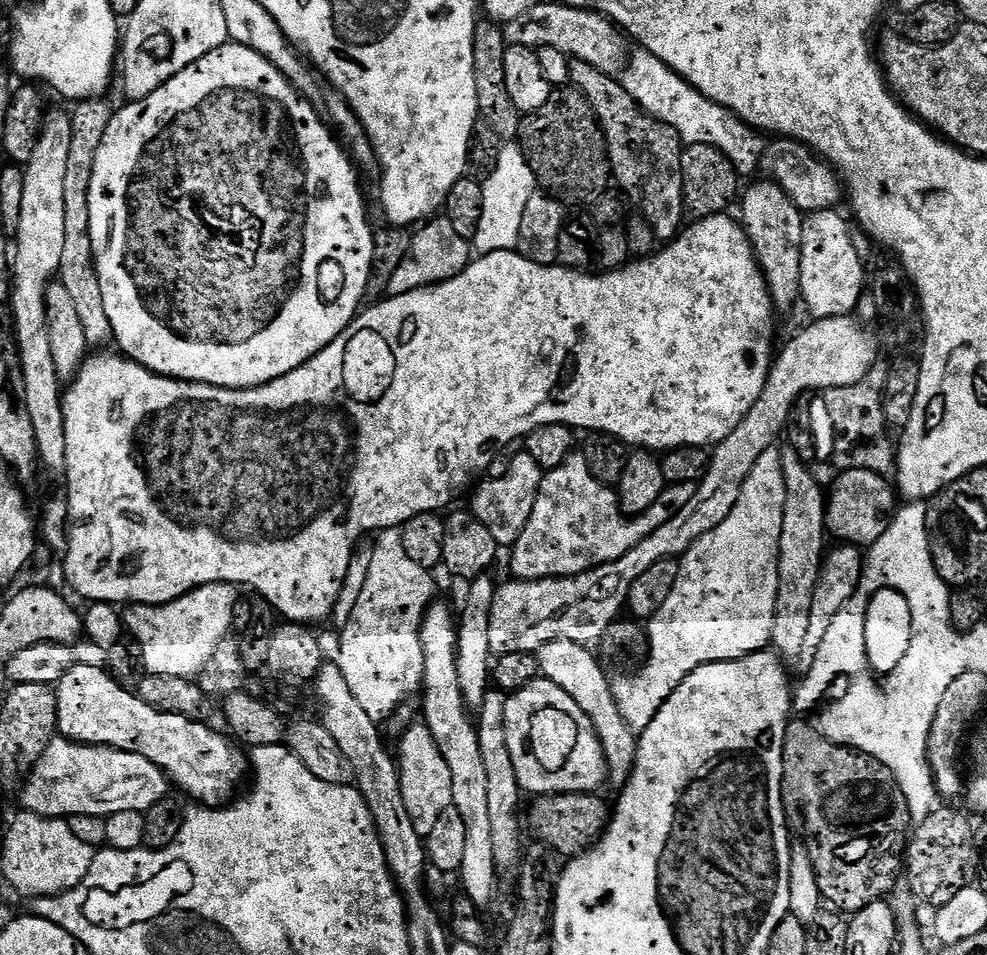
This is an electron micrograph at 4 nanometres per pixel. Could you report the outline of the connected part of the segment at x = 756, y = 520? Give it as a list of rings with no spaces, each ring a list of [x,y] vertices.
[[[779,447],[767,448],[754,462],[754,470],[746,478],[742,486],[742,494],[738,494],[738,502],[734,510],[730,510],[730,518],[722,522],[710,534],[702,534],[690,550],[679,557],[680,569],[678,582],[674,582],[674,590],[670,590],[670,598],[662,605],[662,610],[647,621],[648,658],[633,676],[620,676],[612,680],[612,693],[618,702],[618,710],[622,718],[634,725],[637,733],[644,732],[646,726],[662,710],[666,698],[678,690],[681,682],[698,666],[740,660],[751,652],[765,651],[772,642],[774,626],[774,610],[778,598],[778,562],[780,561],[780,535],[782,534],[782,510],[786,506],[786,482],[780,461],[782,452]]]

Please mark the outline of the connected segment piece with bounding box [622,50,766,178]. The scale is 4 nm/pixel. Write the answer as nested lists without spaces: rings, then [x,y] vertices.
[[[643,50],[633,51],[622,73],[622,83],[644,112],[673,127],[685,145],[714,146],[722,150],[726,158],[730,158],[741,178],[757,174],[766,147],[765,137],[744,120],[739,120],[735,112],[730,112],[718,102],[703,96],[677,72],[673,72],[658,58],[654,58],[654,54]]]

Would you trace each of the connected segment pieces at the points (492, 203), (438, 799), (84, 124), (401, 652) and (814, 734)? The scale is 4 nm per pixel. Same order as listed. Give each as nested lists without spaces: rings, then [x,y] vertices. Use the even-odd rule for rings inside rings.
[[[508,142],[501,147],[496,167],[489,176],[483,177],[484,201],[482,202],[482,222],[478,222],[478,234],[474,241],[477,253],[510,252],[520,247],[522,214],[526,214],[526,202],[538,190],[536,175],[520,149],[519,143]]]
[[[412,722],[405,728],[408,729],[400,736],[400,756],[398,752],[402,798],[410,813],[410,822],[414,822],[414,830],[427,838],[438,818],[442,818],[442,810],[452,807],[454,782],[450,782],[450,766],[446,766],[446,758],[442,758],[442,750],[438,750],[438,742],[434,742],[434,734],[430,734],[427,724]]]
[[[92,97],[79,101],[75,105],[76,110],[71,113],[71,144],[65,179],[65,248],[62,250],[62,262],[58,273],[58,282],[66,286],[77,306],[82,330],[86,333],[89,345],[92,346],[108,346],[114,340],[110,317],[106,315],[106,305],[102,299],[102,285],[98,282],[96,259],[92,256],[93,243],[90,242],[89,228],[89,186],[93,178],[94,160],[97,158],[98,148],[114,111],[105,100],[101,97]]]
[[[385,528],[375,537],[374,558],[370,558],[370,574],[362,594],[354,606],[354,614],[340,631],[340,653],[334,656],[334,663],[342,670],[350,694],[358,698],[358,706],[377,722],[384,722],[388,715],[395,713],[405,703],[411,692],[419,693],[424,683],[424,647],[420,637],[420,623],[434,603],[432,596],[436,588],[432,585],[433,573],[423,568],[406,554],[403,534],[400,528]]]
[[[789,719],[782,754],[782,802],[789,829],[799,837],[810,854],[821,897],[827,903],[829,900],[833,909],[855,914],[870,906],[870,902],[891,897],[900,872],[902,876],[902,865],[914,825],[906,794],[902,794],[894,774],[890,774],[882,762],[859,752],[857,748],[827,740],[807,719]]]

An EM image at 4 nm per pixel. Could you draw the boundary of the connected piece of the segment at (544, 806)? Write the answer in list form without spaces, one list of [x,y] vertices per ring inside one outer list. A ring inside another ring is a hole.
[[[558,792],[555,796],[537,796],[531,802],[532,809],[527,809],[526,824],[532,827],[535,839],[552,848],[564,858],[571,858],[591,848],[610,819],[610,808],[599,800],[599,795],[591,792]],[[564,855],[564,856],[563,856]]]

